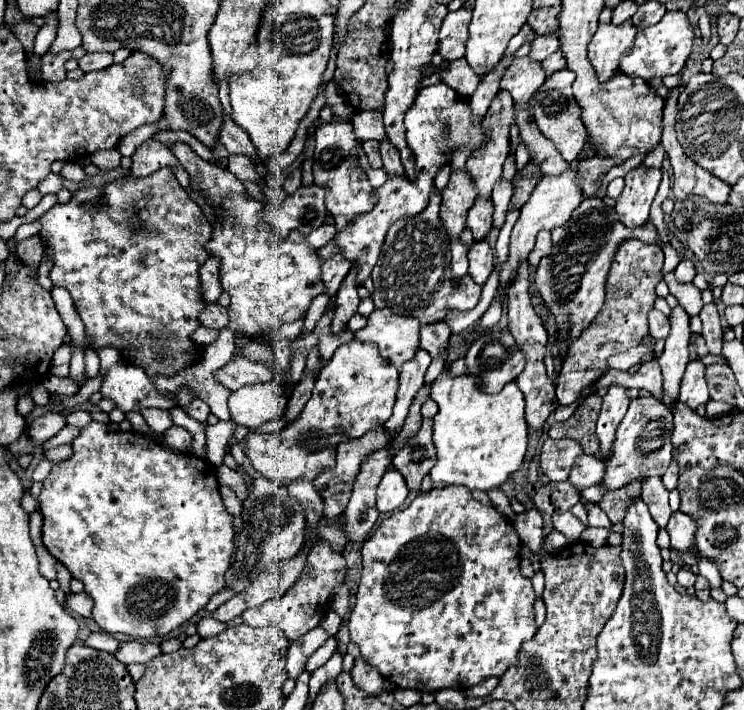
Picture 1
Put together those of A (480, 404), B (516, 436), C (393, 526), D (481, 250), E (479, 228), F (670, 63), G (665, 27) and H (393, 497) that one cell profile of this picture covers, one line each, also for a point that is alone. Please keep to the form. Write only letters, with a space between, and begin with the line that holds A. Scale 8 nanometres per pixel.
A B
C
D
E
F G
H

